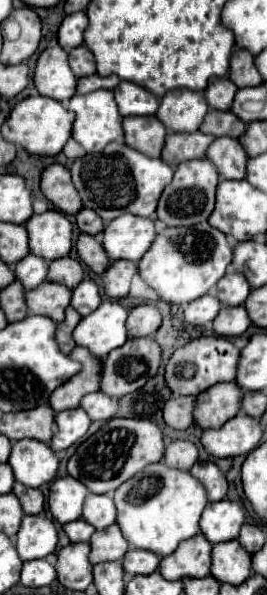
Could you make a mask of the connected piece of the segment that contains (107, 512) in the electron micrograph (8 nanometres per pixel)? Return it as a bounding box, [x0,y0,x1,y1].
[82,493,116,529]

